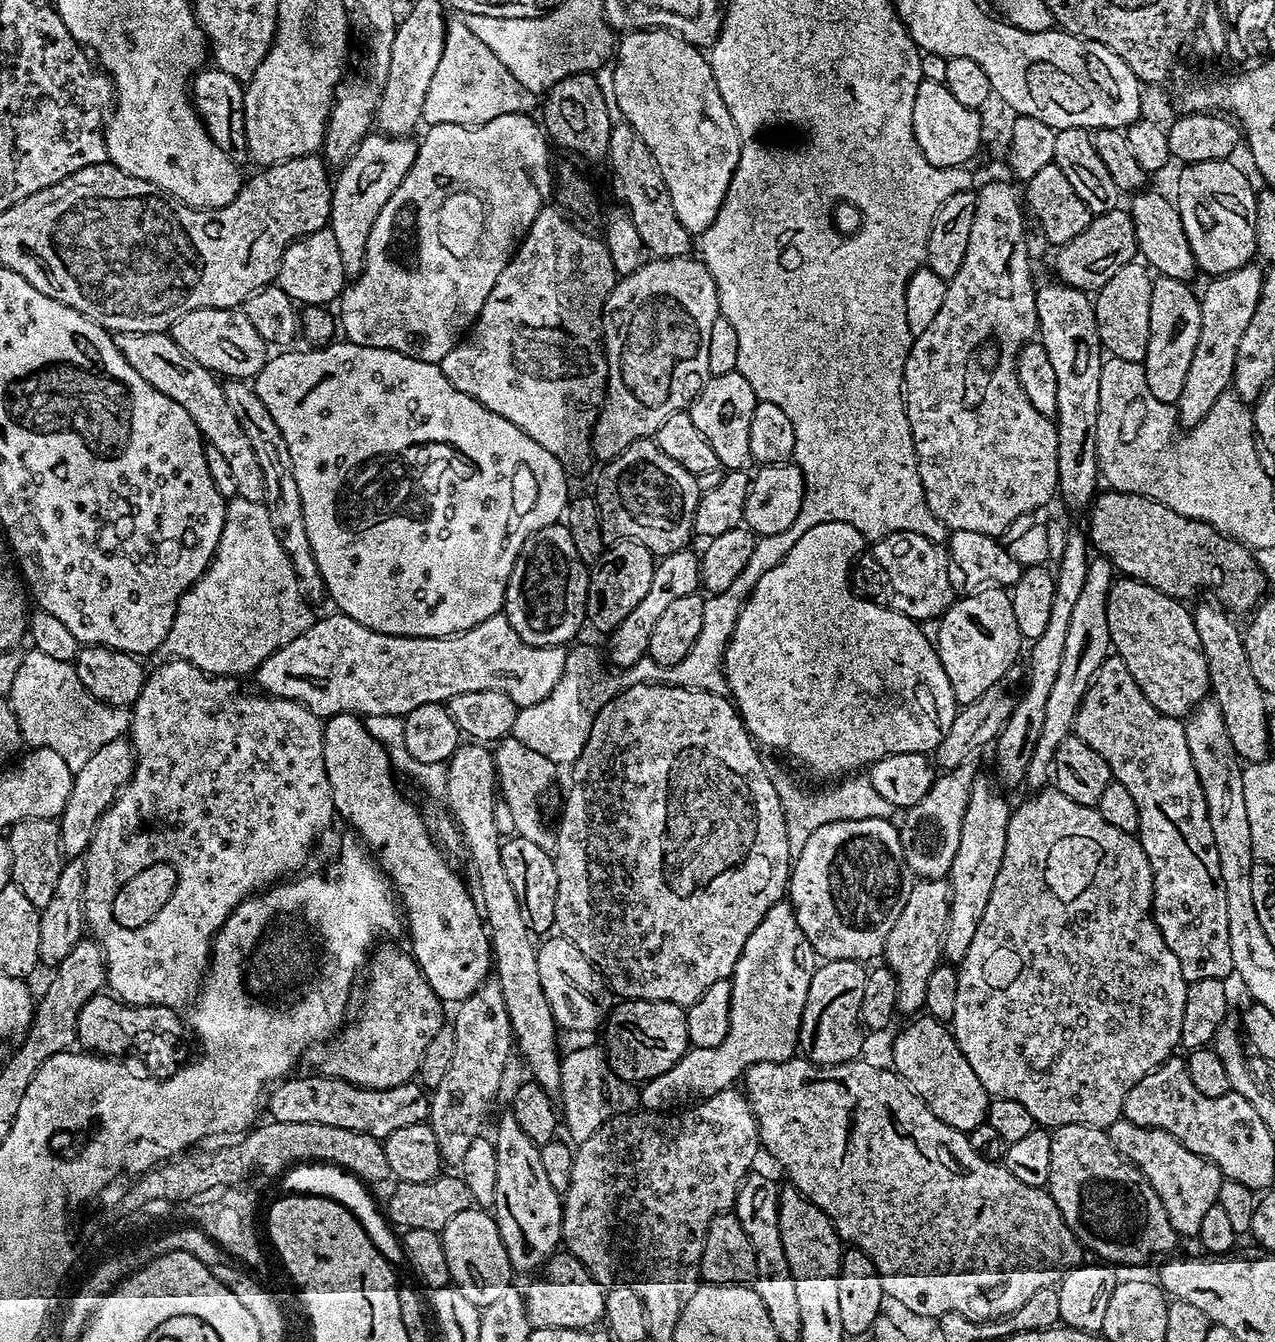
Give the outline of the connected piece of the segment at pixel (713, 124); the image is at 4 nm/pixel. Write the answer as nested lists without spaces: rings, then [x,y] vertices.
[[[630,32],[623,39],[616,52],[616,65],[612,68],[610,96],[615,111],[620,111],[624,115],[621,116],[623,123],[630,124],[640,135],[647,155],[662,174],[674,214],[678,214],[678,222],[682,222],[689,234],[705,232],[714,222],[726,198],[732,171],[738,166],[740,157],[738,130],[734,126],[734,118],[730,118],[730,110],[726,110],[726,102],[722,102],[722,94],[718,94],[712,65],[701,49],[694,44],[687,44],[673,32]]]

